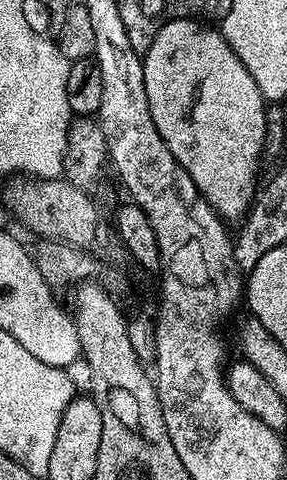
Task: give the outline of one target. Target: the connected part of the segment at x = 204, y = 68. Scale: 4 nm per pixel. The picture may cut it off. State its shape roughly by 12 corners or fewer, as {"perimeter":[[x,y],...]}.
{"perimeter":[[216,28],[143,55],[163,142],[232,223],[255,200],[267,102]]}

